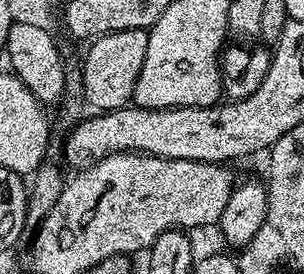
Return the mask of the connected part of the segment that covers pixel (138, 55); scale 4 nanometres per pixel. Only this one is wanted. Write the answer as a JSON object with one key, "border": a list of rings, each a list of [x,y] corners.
{"border":[[[122,29],[118,33],[102,35],[99,39],[91,40],[88,56],[82,66],[82,99],[97,112],[117,111],[119,107],[127,107],[132,103],[132,94],[138,81],[138,73],[142,73],[142,61],[146,61],[146,45],[148,31],[145,29]]]}

